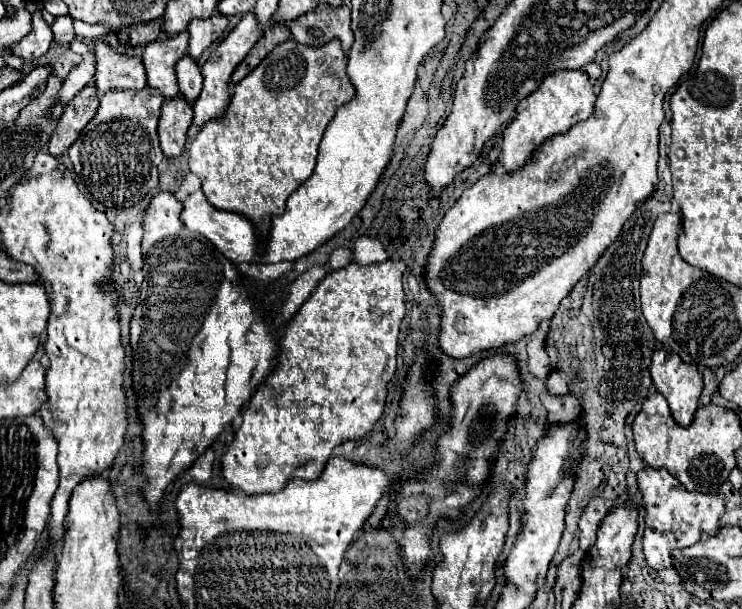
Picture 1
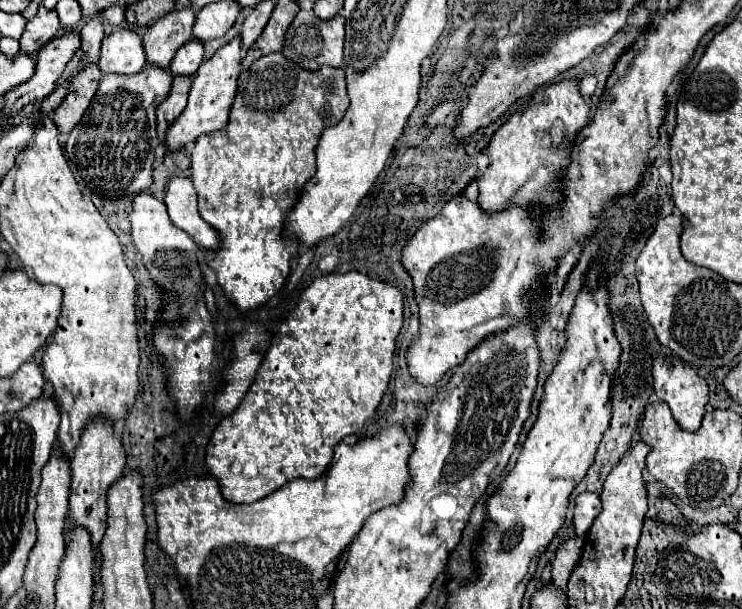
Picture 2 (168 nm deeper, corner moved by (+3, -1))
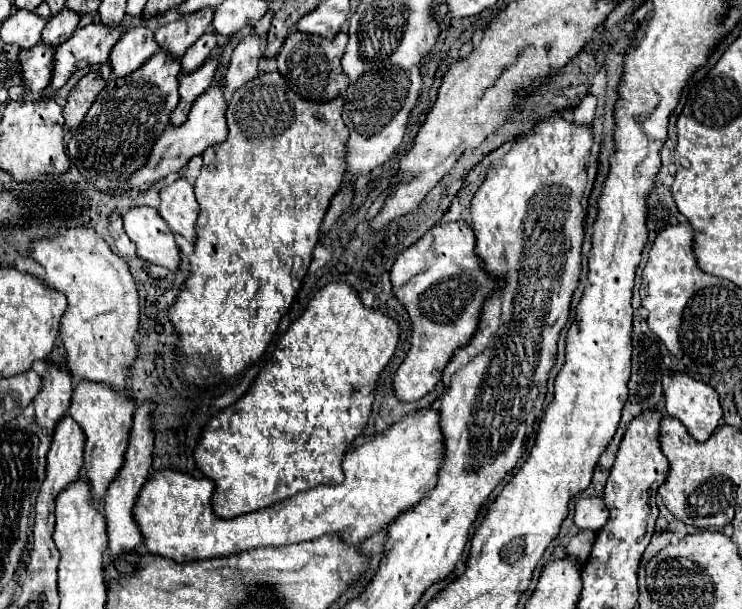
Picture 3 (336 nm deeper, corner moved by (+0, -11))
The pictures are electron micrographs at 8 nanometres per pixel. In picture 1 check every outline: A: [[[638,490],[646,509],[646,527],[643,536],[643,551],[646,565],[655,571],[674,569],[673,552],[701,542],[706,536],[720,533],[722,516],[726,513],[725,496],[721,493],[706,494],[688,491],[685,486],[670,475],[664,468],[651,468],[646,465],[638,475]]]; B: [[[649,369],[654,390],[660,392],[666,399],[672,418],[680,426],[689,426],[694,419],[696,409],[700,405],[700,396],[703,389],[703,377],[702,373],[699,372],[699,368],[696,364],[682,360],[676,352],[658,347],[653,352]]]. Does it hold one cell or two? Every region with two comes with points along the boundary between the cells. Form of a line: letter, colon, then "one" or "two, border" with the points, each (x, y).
A: one
B: one

